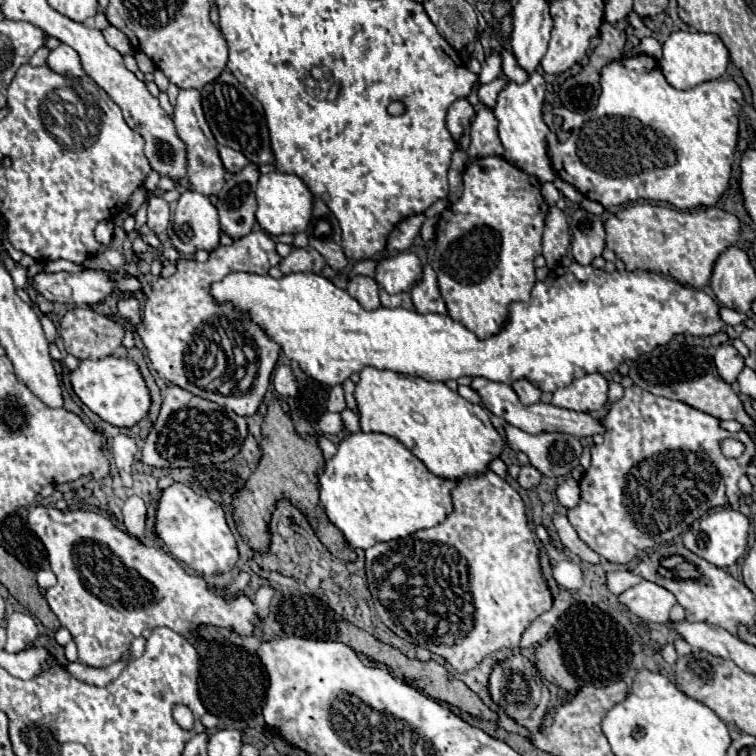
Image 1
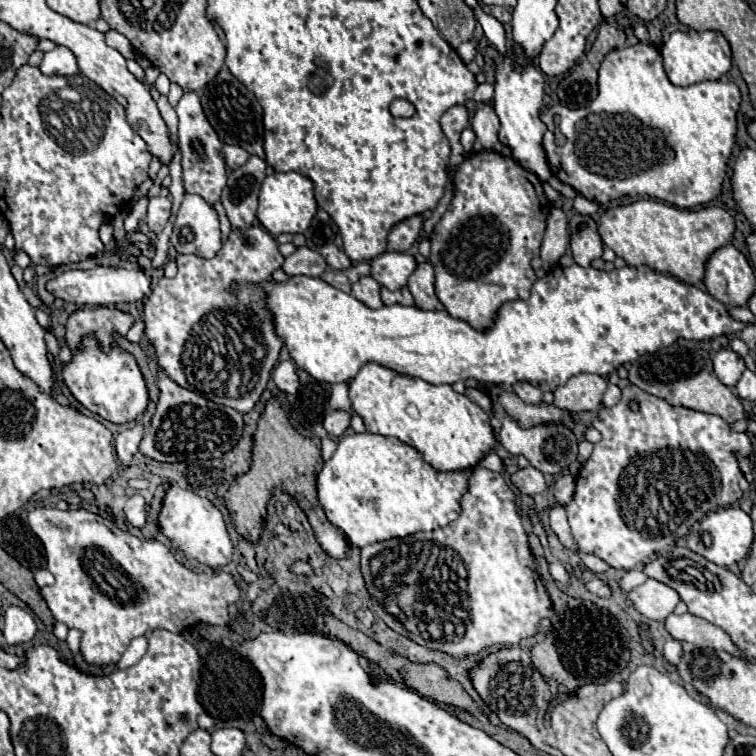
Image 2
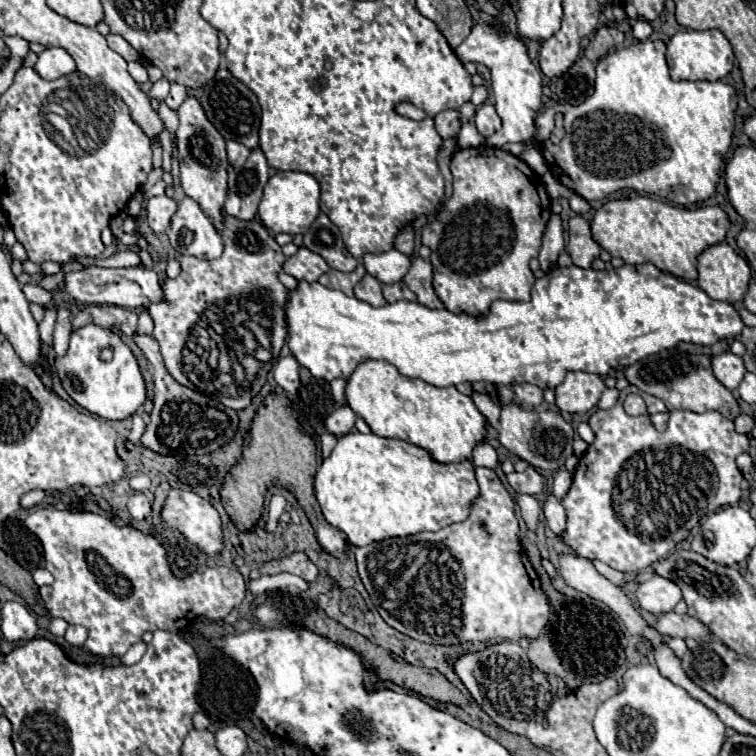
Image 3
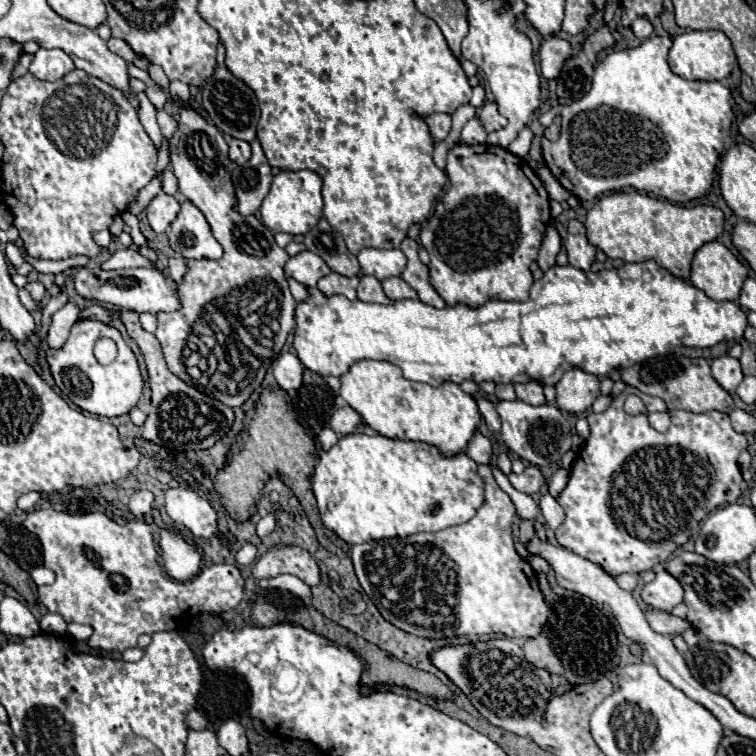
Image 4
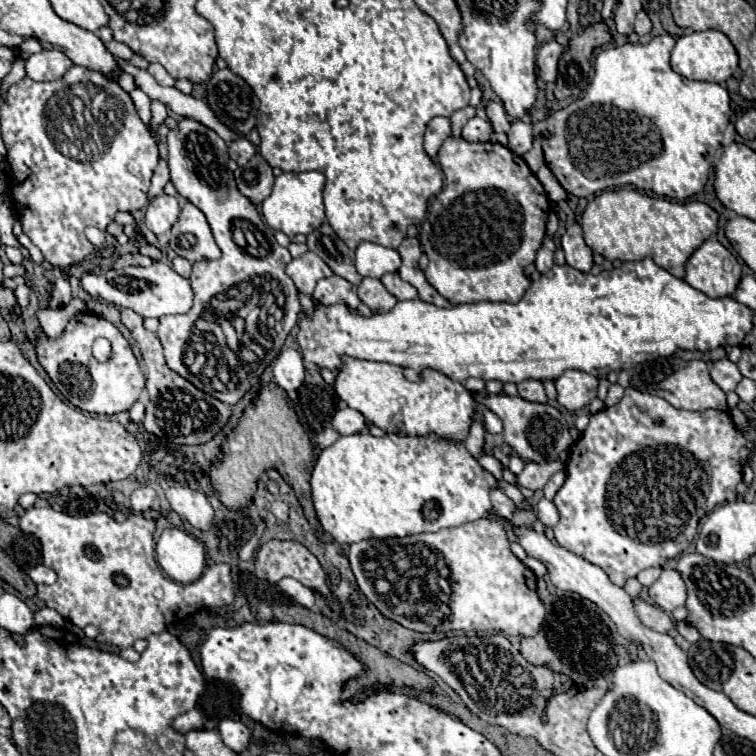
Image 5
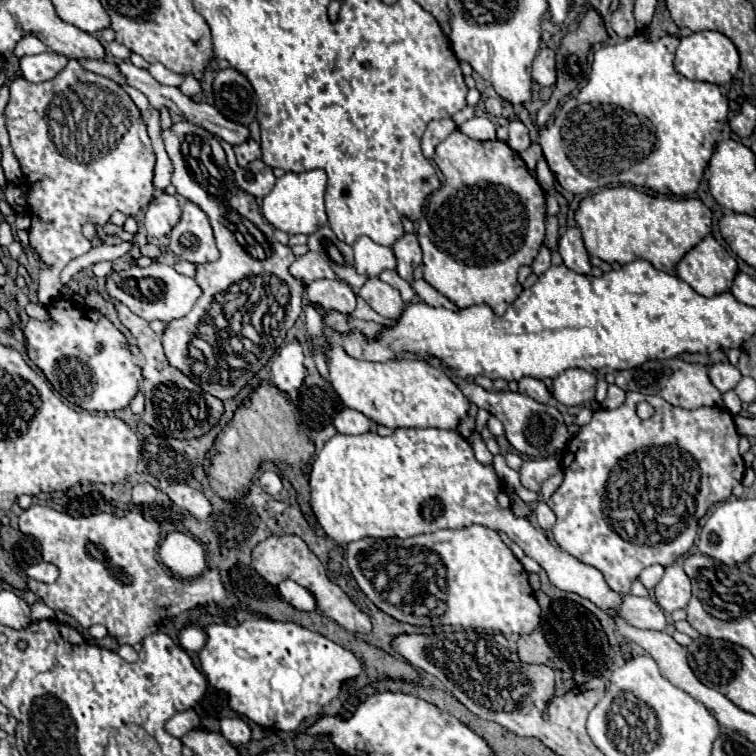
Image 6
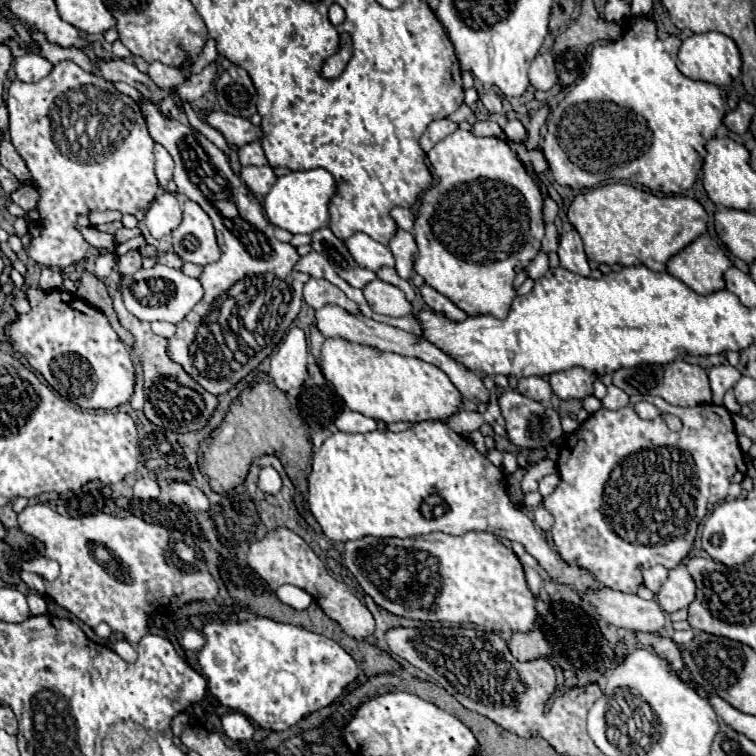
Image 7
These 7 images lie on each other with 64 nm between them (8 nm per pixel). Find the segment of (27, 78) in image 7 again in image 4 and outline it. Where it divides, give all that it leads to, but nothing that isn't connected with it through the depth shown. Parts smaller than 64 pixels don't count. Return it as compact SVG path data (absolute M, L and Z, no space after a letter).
M40 48L34 54L34 60L30 64L30 72L36 78L46 80L46 82L56 82L70 70L74 70L72 58L64 50L58 50L58 48L54 48L54 50Z

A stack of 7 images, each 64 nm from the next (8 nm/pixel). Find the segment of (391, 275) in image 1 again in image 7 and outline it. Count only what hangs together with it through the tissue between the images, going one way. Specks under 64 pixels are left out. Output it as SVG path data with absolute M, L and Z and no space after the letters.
M354 234L344 242L360 268L376 272L382 266L394 266L394 256L388 246L372 240L368 234Z

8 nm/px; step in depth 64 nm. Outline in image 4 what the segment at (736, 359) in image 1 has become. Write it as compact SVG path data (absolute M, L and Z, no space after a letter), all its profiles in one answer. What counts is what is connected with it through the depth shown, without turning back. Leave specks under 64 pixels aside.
M720 356L712 360L712 376L714 380L728 392L734 392L734 388L742 382L744 374L740 368L740 362L732 356Z

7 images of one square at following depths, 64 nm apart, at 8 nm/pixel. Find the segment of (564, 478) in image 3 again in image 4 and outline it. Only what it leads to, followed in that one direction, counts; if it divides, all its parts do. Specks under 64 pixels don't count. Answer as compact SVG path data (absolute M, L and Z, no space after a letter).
M560 468L560 470L552 476L552 480L550 480L550 484L548 484L548 492L550 492L554 498L558 498L560 492L566 488L566 484L568 484L568 470Z

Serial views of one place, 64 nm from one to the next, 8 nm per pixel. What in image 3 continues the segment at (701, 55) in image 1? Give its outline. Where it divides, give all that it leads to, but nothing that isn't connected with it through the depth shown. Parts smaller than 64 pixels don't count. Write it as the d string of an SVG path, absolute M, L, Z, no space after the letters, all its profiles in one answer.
M684 30L676 32L666 44L666 62L670 68L672 80L720 80L724 78L734 64L734 52L730 42L720 30Z

